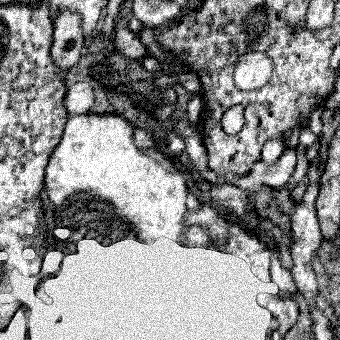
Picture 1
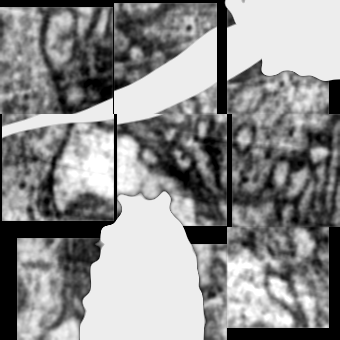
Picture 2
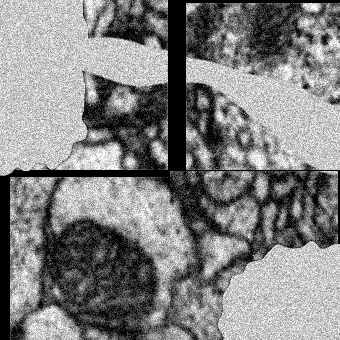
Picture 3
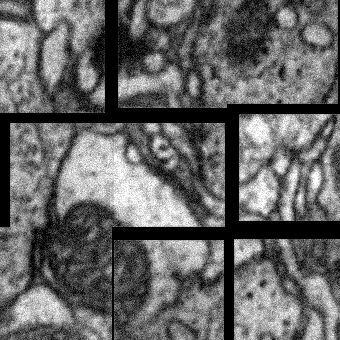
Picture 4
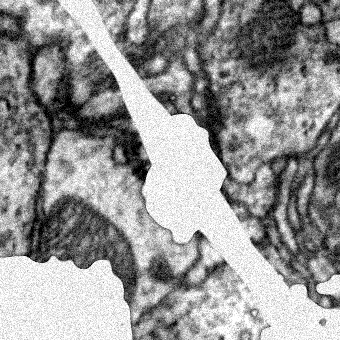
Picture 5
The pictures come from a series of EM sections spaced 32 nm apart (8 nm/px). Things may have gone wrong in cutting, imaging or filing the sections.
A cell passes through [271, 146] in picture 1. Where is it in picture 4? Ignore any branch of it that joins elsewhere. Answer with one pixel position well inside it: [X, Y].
[281, 164]

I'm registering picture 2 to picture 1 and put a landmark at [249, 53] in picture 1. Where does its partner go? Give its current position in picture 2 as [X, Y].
[244, 81]

